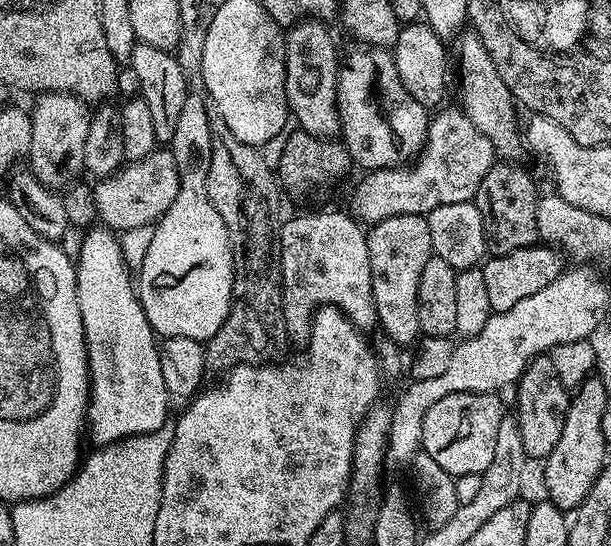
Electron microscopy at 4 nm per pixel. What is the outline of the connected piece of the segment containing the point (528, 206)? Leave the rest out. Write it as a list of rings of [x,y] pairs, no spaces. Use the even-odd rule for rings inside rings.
[[[514,160],[495,161],[493,168],[480,180],[480,188],[472,201],[484,220],[486,249],[491,255],[516,252],[539,241],[536,208],[540,191],[534,187],[534,178]]]

